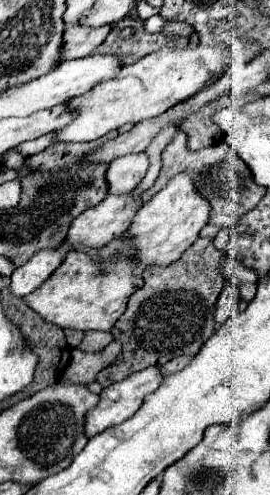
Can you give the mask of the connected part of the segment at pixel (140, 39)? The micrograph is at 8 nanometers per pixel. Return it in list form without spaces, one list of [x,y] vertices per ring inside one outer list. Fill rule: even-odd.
[[[125,17],[123,21],[119,21],[117,25],[113,25],[111,33],[107,35],[107,39],[103,41],[103,45],[99,45],[99,49],[95,53],[115,53],[121,57],[123,63],[135,63],[141,57],[145,57],[151,51],[161,49],[163,45],[169,45],[173,39],[157,33],[157,35],[149,35],[145,33],[141,19],[133,19],[133,17]],[[125,27],[133,27],[133,35],[129,39],[121,39],[121,31]]]

